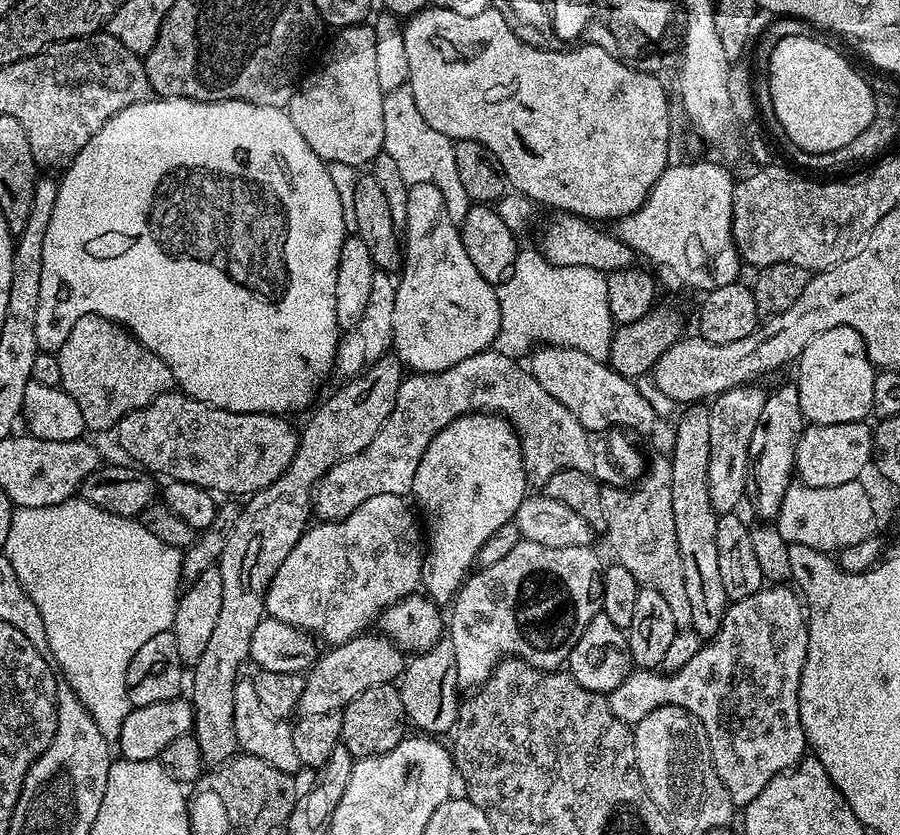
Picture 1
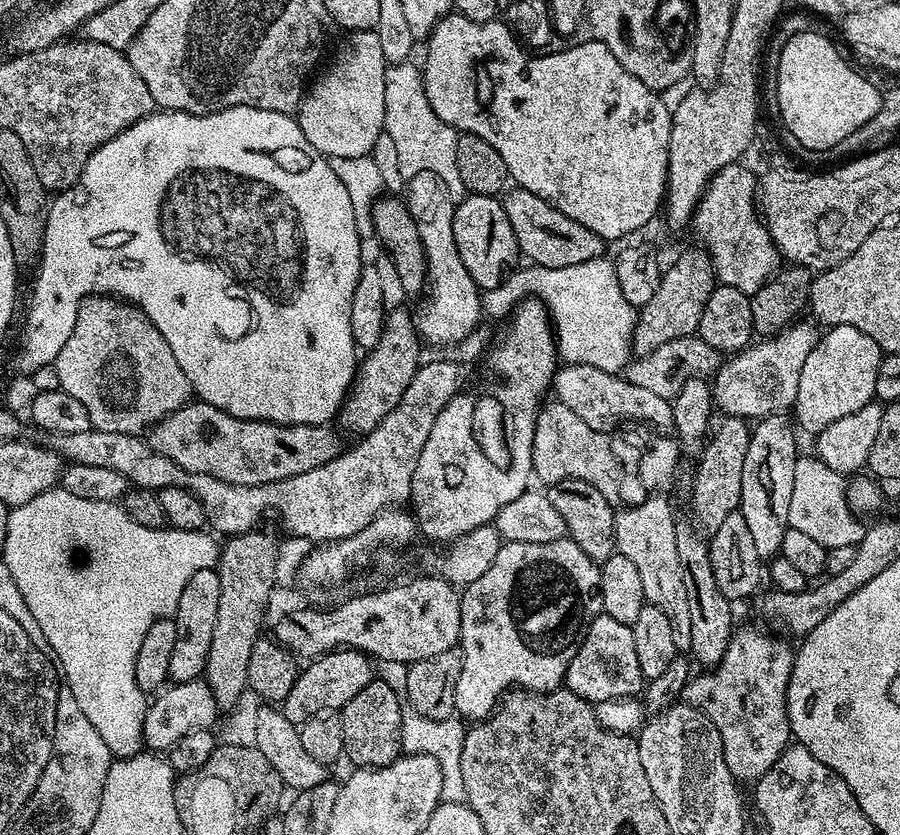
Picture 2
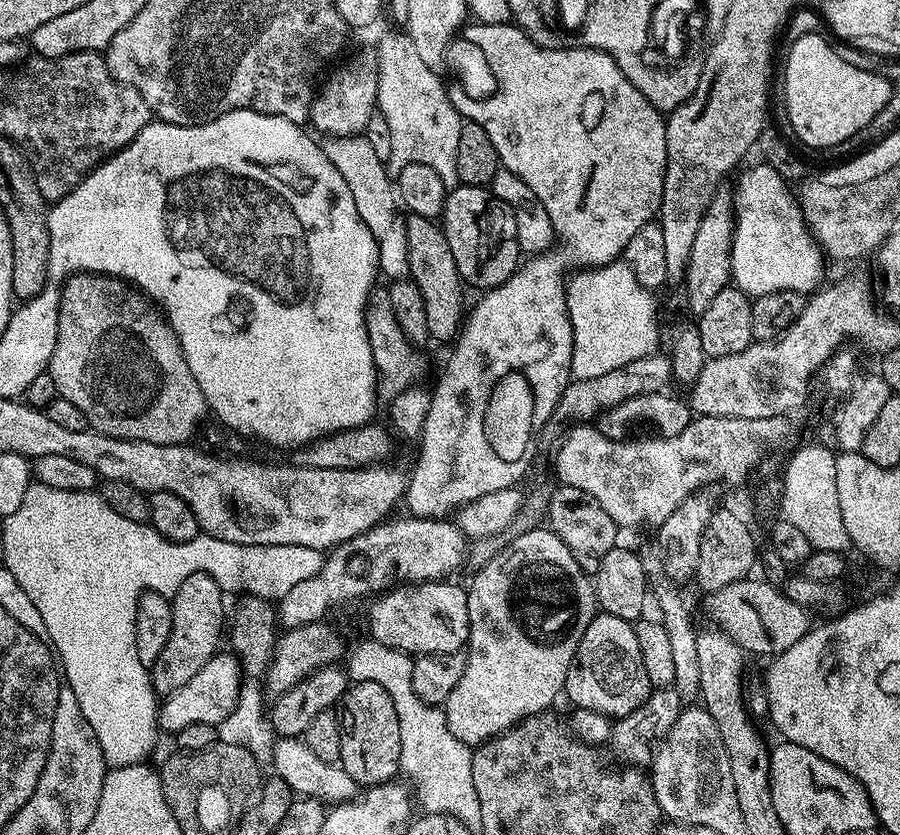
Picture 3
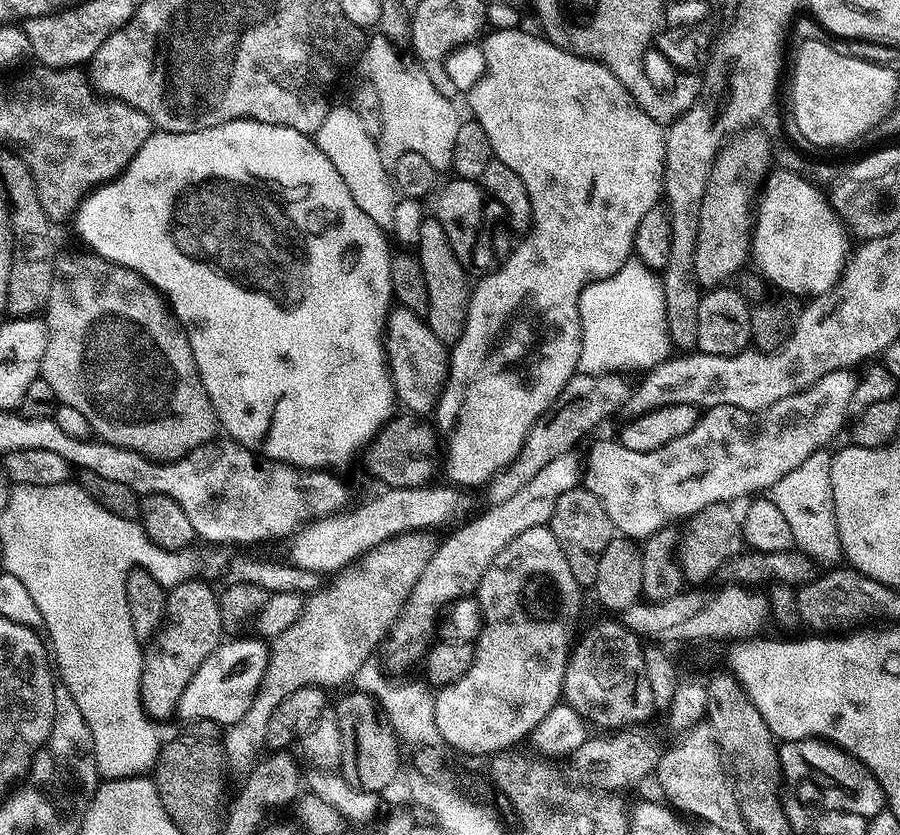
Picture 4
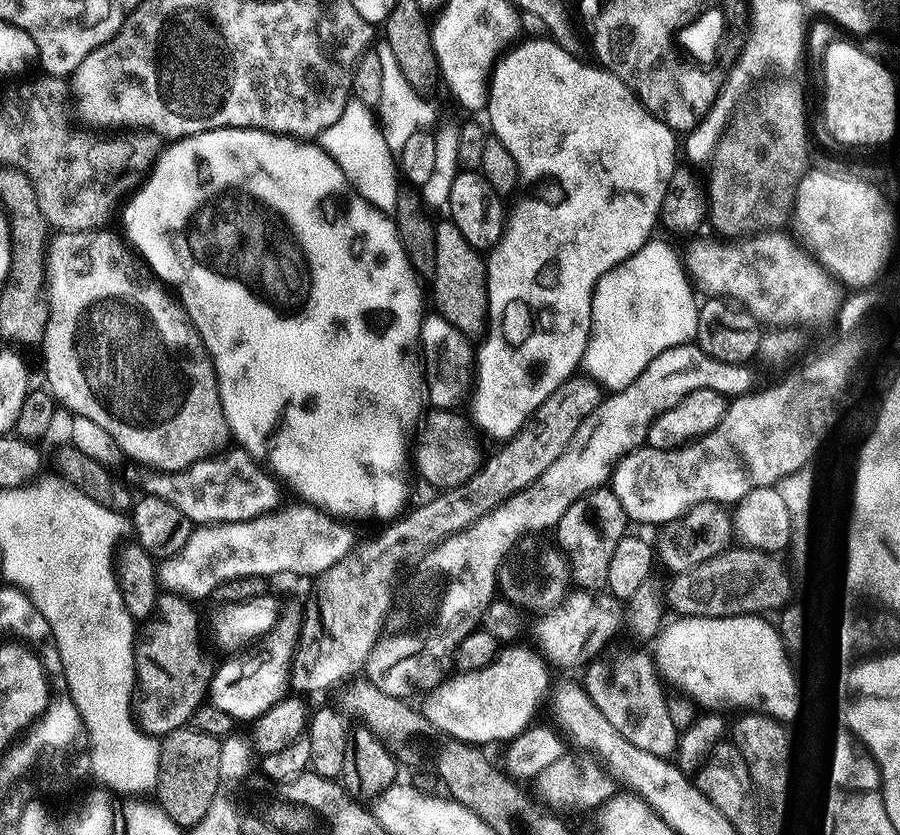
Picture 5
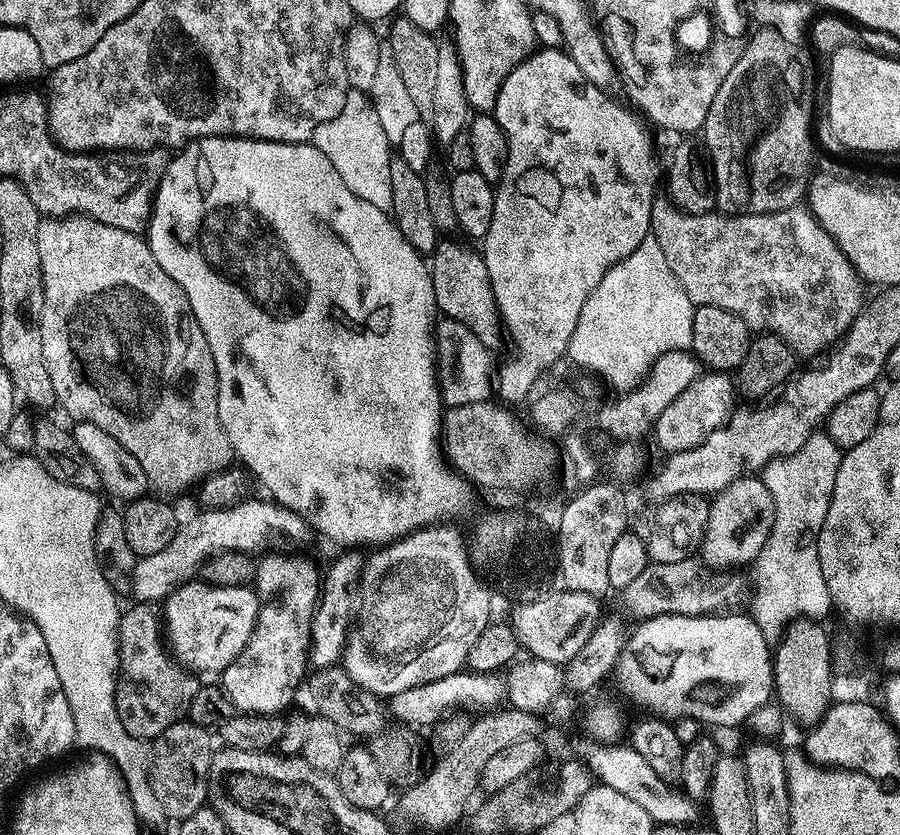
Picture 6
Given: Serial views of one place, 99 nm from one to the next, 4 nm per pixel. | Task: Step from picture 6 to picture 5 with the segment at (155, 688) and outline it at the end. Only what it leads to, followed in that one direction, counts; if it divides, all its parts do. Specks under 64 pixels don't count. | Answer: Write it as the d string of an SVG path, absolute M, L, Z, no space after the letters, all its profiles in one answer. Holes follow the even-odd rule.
M161 591L154 614L138 628L132 714L136 725L150 736L163 738L167 732L185 727L210 692L214 668L200 650L200 624L192 608L193 601Z

